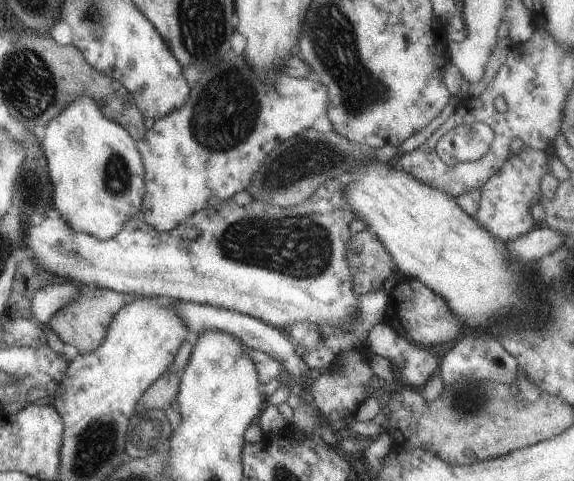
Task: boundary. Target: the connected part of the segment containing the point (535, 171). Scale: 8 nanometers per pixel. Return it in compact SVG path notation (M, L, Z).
M520 145L519 151L516 154L510 153L504 164L479 188L479 205L471 217L504 244L526 234L536 226L530 215L530 204L537 202L540 181L544 175L550 173L548 166L554 157L554 153L549 154Z

